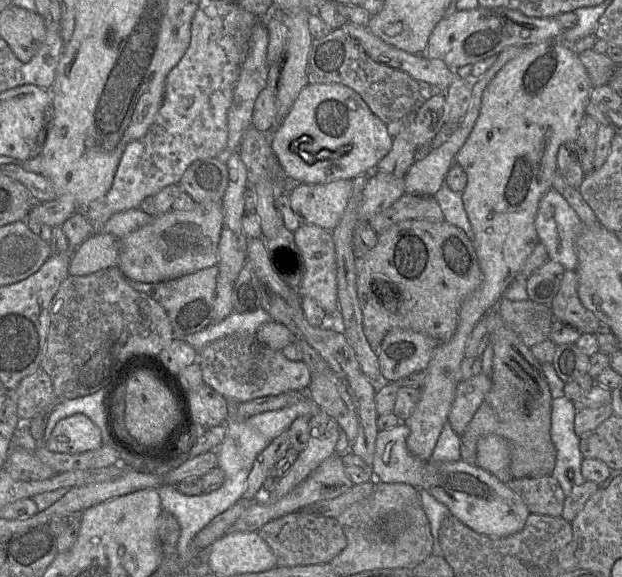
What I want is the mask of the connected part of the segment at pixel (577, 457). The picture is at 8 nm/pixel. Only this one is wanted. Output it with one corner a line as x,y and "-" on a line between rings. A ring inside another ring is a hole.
562,396
552,401
551,413
551,440
556,449
556,464
551,474
557,479
565,496
571,494
575,486
580,486
586,482
581,473
581,463
584,459
580,448
580,437
575,433
574,420
578,407
566,396

